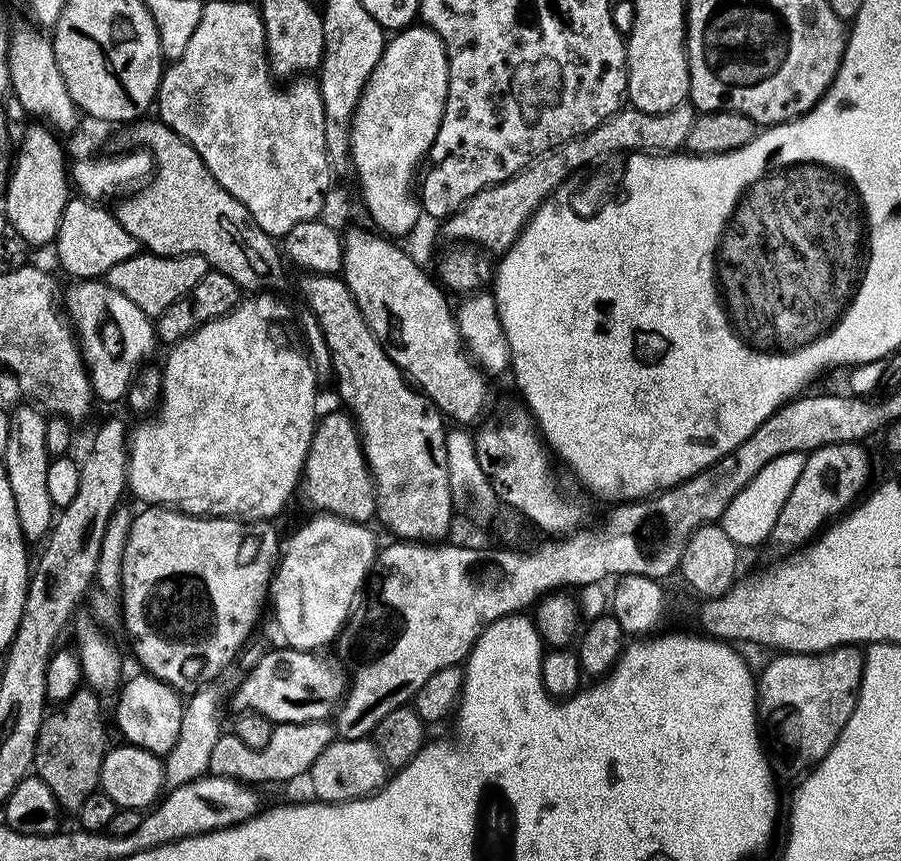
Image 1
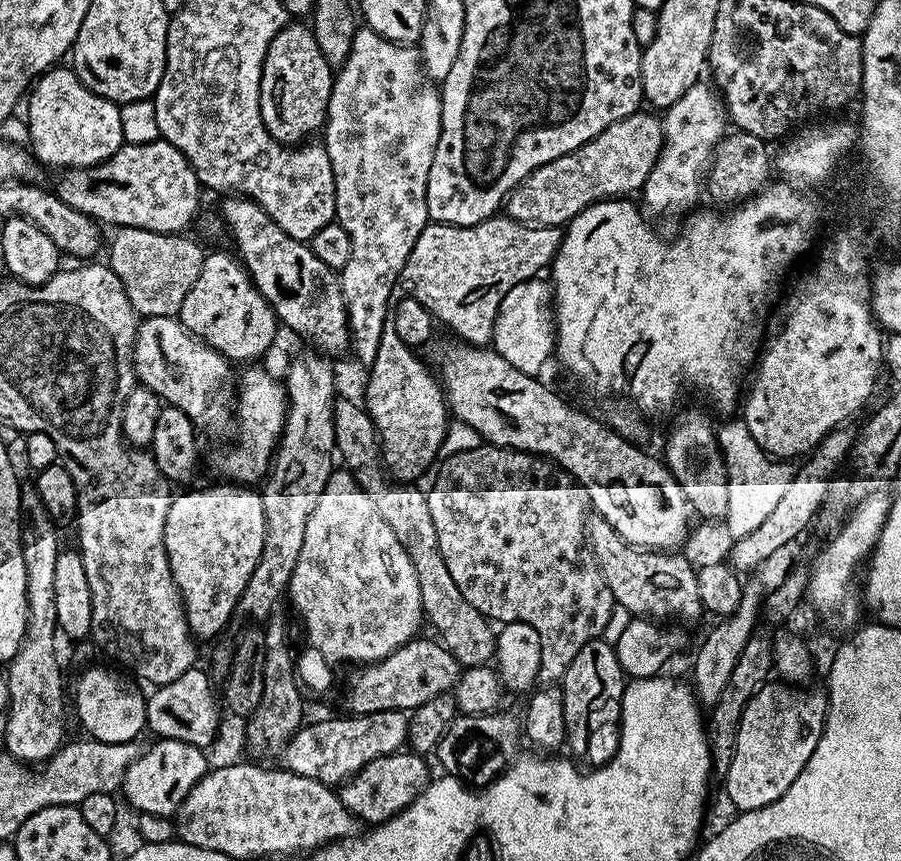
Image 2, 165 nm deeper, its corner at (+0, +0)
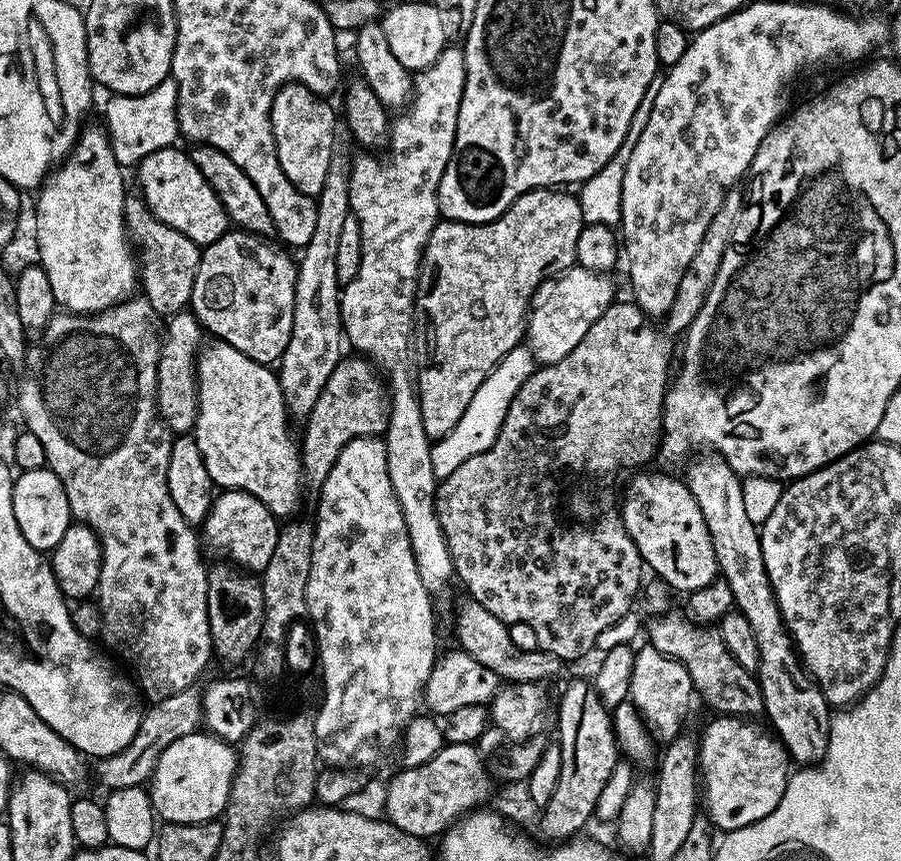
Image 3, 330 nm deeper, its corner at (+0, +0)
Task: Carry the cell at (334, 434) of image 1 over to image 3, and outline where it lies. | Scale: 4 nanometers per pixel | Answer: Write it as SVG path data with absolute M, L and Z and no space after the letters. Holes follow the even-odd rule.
M535 188L514 201L504 213L496 220L485 224L463 224L457 220L441 219L434 226L434 230L428 239L428 245L420 259L420 276L416 280L416 315L414 317L414 375L416 378L416 393L422 406L422 426L426 426L426 434L429 441L441 440L454 426L458 426L458 418L466 414L466 406L470 406L470 398L478 391L478 386L486 382L488 375L498 366L498 362L510 350L521 347L526 336L526 321L532 306L532 296L538 290L543 280L550 280L568 271L577 263L576 251L578 250L578 238L585 228L582 218L582 206L575 195L568 190L551 188Z

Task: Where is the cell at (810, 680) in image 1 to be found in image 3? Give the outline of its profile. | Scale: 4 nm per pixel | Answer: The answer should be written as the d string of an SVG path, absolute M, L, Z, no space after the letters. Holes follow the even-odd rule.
M717 715L704 728L704 733L699 733L700 762L698 776L702 781L702 804L706 809L706 815L717 829L724 828L725 833L738 830L742 826L750 826L778 806L782 802L782 794L788 785L790 775L790 757L787 749L779 737L773 734L765 725L754 724L751 719L734 715Z

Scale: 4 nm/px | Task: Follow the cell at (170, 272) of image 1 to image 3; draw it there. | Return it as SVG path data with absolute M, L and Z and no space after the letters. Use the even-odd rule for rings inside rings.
M139 194L125 195L122 214L124 228L128 231L129 241L134 249L138 265L138 284L144 299L161 314L187 309L194 290L194 278L198 274L201 245L186 238L186 234L174 230L174 226L166 226L166 222L162 222L149 210L144 197Z

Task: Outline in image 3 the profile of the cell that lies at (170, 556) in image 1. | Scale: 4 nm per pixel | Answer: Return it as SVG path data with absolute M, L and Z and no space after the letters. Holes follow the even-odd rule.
M224 490L212 501L202 525L202 540L207 547L209 544L217 552L217 557L227 558L241 569L259 574L274 554L280 529L277 517L258 498L245 492Z

